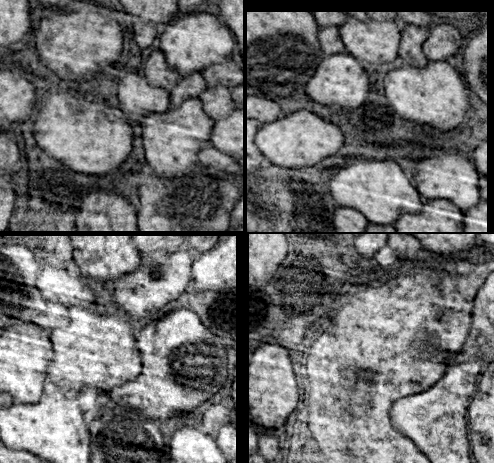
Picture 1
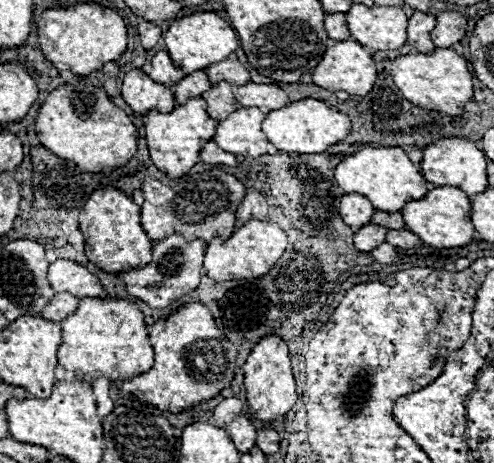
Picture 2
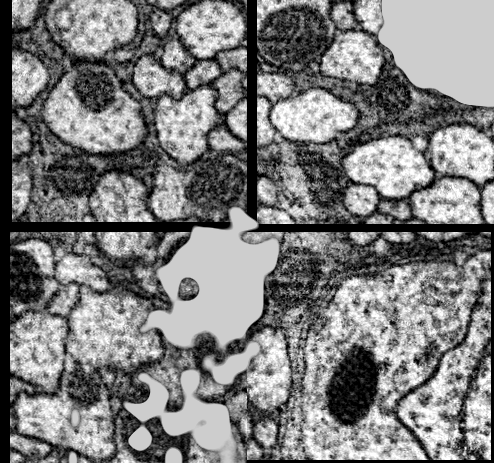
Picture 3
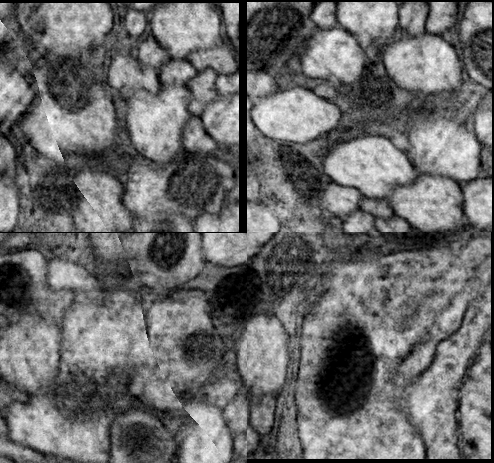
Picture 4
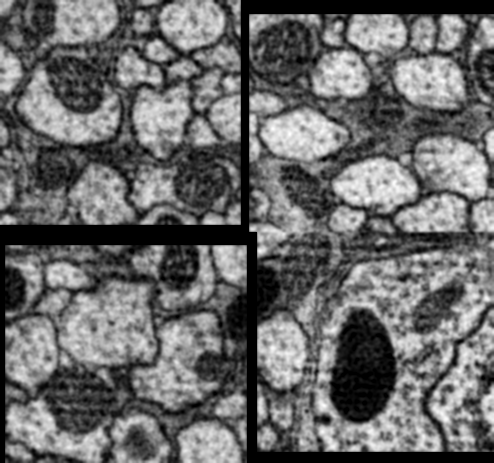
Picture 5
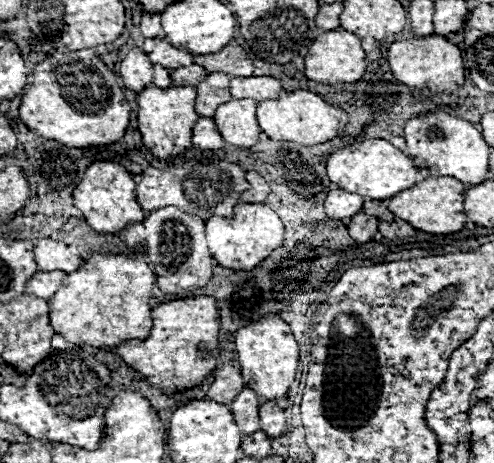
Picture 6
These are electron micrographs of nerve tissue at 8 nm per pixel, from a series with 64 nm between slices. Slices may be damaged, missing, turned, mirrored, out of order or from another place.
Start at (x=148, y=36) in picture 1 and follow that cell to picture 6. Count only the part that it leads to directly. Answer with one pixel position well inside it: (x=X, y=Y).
(x=151, y=24)

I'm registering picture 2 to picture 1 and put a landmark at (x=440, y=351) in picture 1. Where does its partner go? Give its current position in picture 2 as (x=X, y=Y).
(x=439, y=349)

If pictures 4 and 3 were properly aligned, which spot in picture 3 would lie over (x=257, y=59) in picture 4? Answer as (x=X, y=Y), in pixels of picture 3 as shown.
(x=274, y=59)

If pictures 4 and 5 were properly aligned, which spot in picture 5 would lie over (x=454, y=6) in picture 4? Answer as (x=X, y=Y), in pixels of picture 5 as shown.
(x=464, y=28)

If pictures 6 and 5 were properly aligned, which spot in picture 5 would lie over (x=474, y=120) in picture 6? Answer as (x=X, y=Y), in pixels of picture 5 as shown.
(x=476, y=134)

